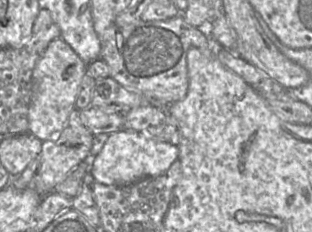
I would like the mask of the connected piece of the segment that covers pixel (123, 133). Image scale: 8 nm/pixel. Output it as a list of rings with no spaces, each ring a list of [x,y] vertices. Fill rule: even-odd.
[[[122,128],[109,134],[101,151],[91,157],[89,172],[98,183],[126,186],[146,177],[161,175],[178,159],[178,156],[178,145],[156,140],[140,131]]]

